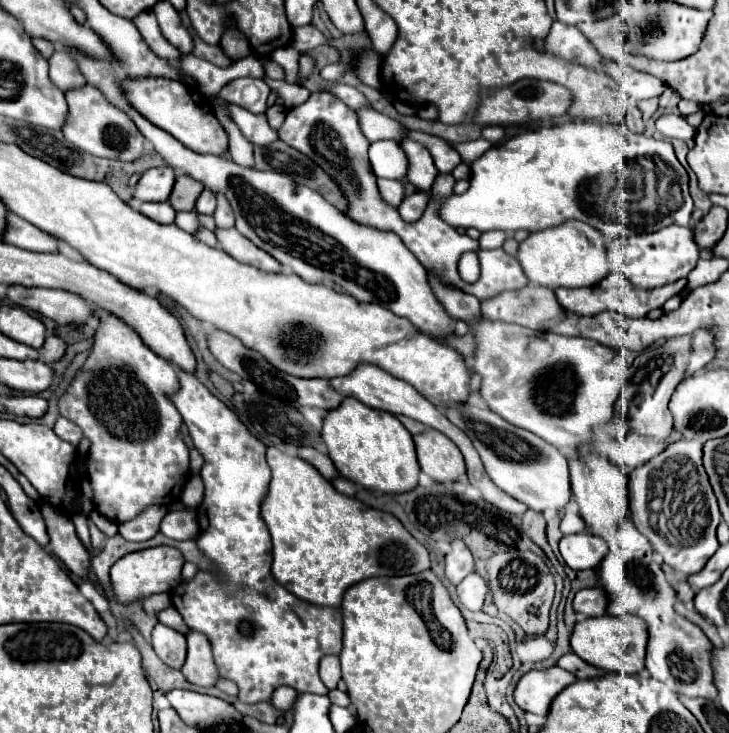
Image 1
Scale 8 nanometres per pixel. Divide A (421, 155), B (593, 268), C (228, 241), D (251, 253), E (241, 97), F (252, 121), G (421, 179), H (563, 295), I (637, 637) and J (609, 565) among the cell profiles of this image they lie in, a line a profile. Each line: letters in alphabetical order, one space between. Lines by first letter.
A G
B
C D
E
F
H
I
J

